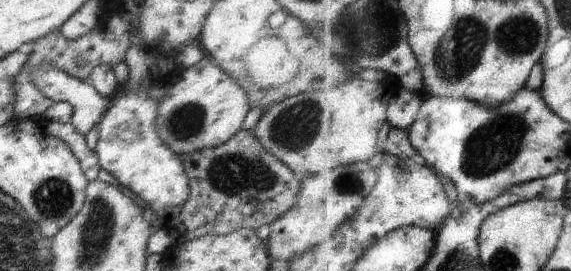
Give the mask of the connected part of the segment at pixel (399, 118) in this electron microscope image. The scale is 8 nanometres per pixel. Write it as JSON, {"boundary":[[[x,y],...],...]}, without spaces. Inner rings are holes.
{"boundary":[[[403,86],[402,91],[392,99],[390,104],[390,125],[410,131],[418,119],[424,102],[425,94],[413,92]]]}

